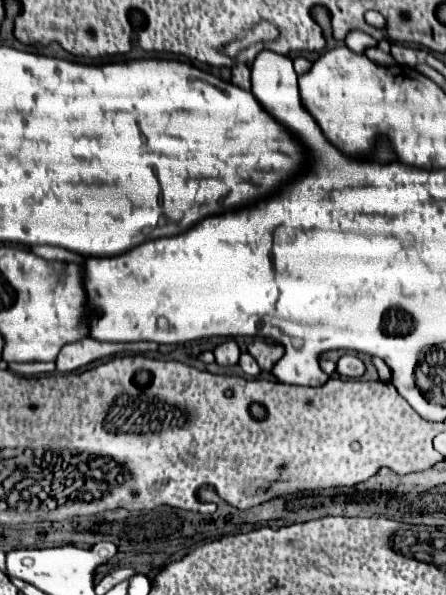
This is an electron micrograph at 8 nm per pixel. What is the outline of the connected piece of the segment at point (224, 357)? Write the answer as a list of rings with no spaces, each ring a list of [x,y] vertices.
[[[233,339],[217,345],[215,359],[219,365],[235,365],[239,361],[239,345]]]

